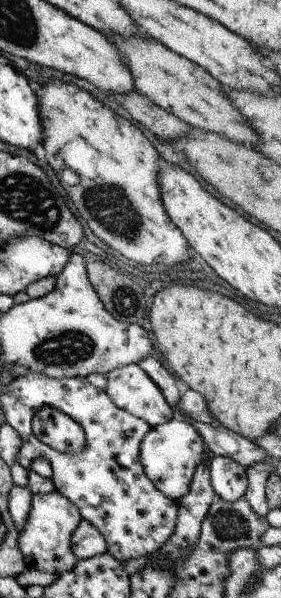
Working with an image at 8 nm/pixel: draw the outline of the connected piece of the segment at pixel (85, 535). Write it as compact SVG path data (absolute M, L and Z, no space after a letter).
M81 519L70 537L70 551L77 561L90 559L105 554L106 543L96 531L96 527Z

